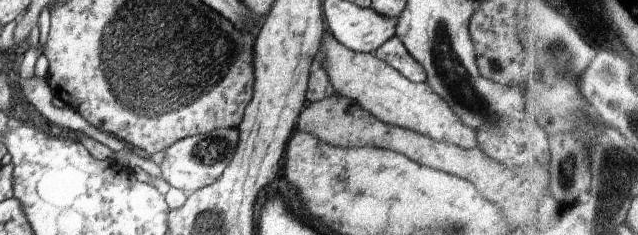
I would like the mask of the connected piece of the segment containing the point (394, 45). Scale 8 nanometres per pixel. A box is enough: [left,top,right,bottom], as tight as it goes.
[374,35,427,83]

